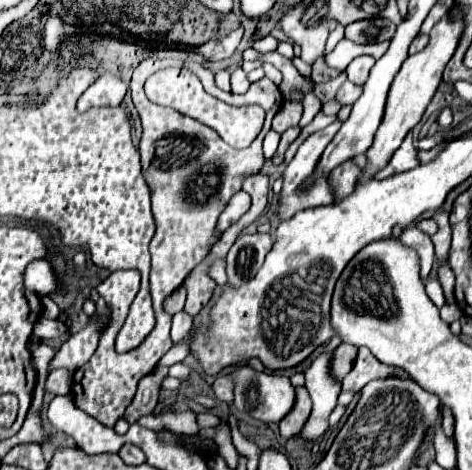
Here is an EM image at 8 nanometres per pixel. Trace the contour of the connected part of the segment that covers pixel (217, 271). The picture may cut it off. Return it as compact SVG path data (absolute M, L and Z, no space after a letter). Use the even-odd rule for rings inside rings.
M214 260L208 270L210 278L216 280L216 284L226 284L226 260Z

